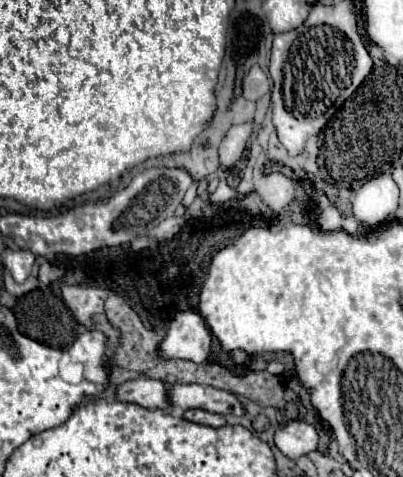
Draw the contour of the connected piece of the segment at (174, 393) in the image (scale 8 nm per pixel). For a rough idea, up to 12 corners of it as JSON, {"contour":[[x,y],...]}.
{"contour":[[174,384],[168,396],[184,410],[244,416],[240,398],[204,384]]}

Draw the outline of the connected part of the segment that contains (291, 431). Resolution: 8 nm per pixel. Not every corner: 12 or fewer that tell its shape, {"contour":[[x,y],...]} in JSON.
{"contour":[[292,420],[276,430],[274,444],[290,460],[316,450],[312,424]]}

